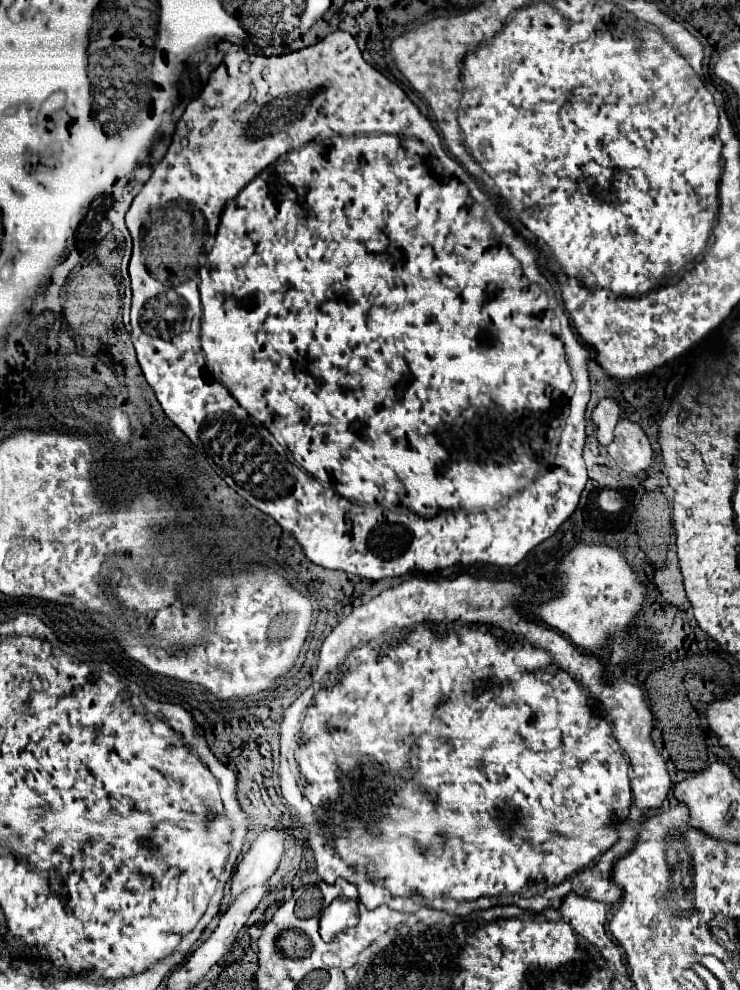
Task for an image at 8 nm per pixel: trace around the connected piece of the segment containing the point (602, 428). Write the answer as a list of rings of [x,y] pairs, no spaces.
[[[609,395],[599,401],[599,405],[593,411],[593,423],[597,427],[597,439],[601,445],[609,445],[613,437],[613,427],[619,421],[619,403]]]

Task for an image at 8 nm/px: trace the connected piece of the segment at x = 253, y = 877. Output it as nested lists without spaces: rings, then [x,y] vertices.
[[[273,827],[257,833],[257,837],[251,843],[251,849],[247,851],[247,855],[243,855],[233,875],[233,887],[231,887],[233,897],[237,897],[249,885],[257,881],[265,881],[275,873],[279,859],[283,855],[281,843],[283,843],[281,835]]]

